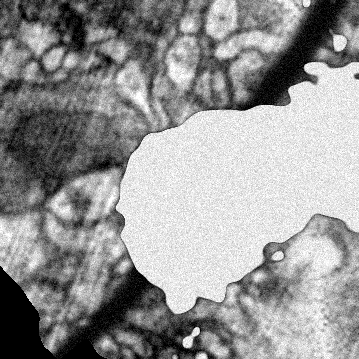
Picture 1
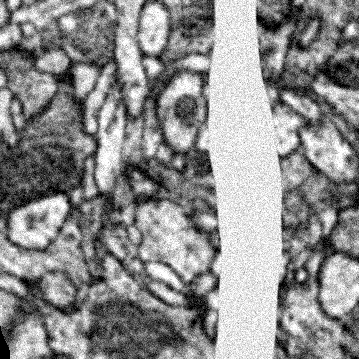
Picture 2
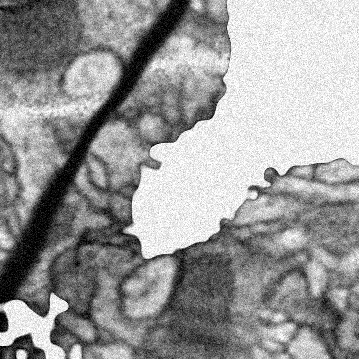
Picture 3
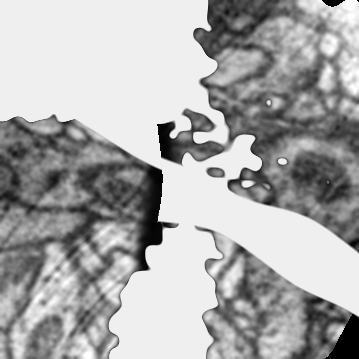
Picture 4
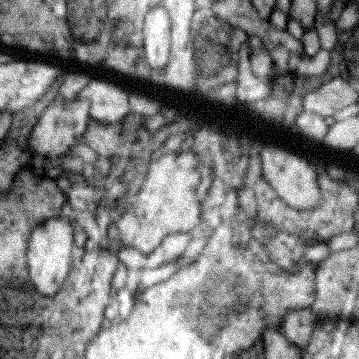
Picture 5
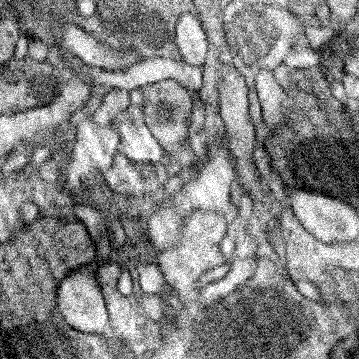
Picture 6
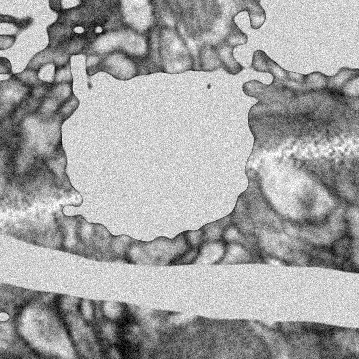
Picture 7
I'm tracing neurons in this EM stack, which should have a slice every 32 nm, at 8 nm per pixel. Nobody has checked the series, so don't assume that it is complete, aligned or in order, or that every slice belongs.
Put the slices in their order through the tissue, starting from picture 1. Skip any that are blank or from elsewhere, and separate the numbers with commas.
1, 7, 6, 3, 2, 5, 4

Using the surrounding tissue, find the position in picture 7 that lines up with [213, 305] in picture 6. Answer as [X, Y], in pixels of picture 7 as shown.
[175, 336]

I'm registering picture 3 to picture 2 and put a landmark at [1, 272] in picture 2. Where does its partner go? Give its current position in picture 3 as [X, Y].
[99, 335]

